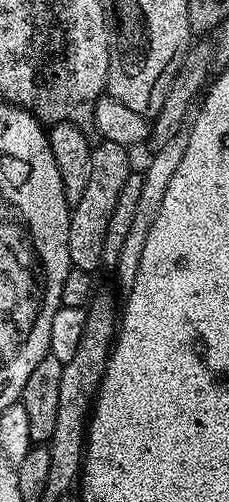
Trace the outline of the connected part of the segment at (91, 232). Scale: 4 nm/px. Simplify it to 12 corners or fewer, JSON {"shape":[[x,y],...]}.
{"shape":[[124,145],[92,147],[89,186],[71,208],[72,268],[103,264],[105,230],[133,172]]}

